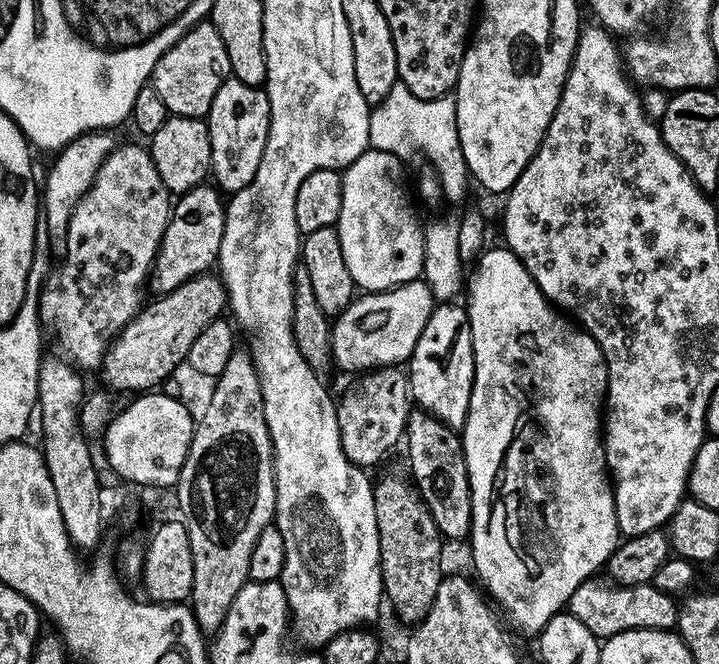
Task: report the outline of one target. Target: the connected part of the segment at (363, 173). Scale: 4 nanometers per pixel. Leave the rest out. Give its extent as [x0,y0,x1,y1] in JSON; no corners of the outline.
[334,150,424,292]

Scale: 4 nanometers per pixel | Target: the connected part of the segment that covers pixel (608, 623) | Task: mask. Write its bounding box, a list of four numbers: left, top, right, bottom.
[566,578,678,638]

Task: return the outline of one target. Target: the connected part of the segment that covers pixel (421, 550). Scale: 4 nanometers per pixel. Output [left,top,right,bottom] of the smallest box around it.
[374,472,445,626]

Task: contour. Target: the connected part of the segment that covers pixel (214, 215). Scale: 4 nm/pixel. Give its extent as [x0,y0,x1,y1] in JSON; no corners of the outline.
[150,182,226,293]

